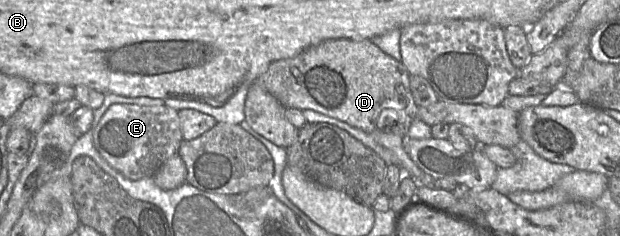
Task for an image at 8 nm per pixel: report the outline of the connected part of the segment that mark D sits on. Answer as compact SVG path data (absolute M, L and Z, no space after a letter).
M340 38L322 41L295 57L271 63L257 82L286 108L314 110L371 133L398 122L400 113L407 112L417 118L418 106L410 90L409 76L410 73L401 61L382 51L370 39Z

